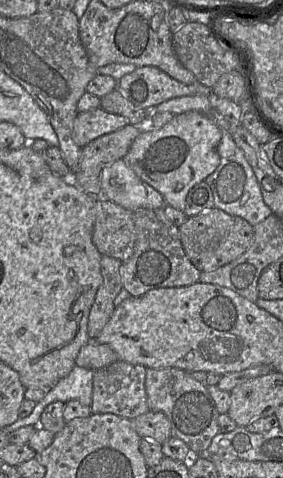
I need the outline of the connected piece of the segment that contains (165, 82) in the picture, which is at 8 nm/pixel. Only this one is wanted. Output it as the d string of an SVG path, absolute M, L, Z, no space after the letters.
M154 66L137 67L117 82L125 98L133 105L151 109L169 99L188 95L197 95L189 87Z

